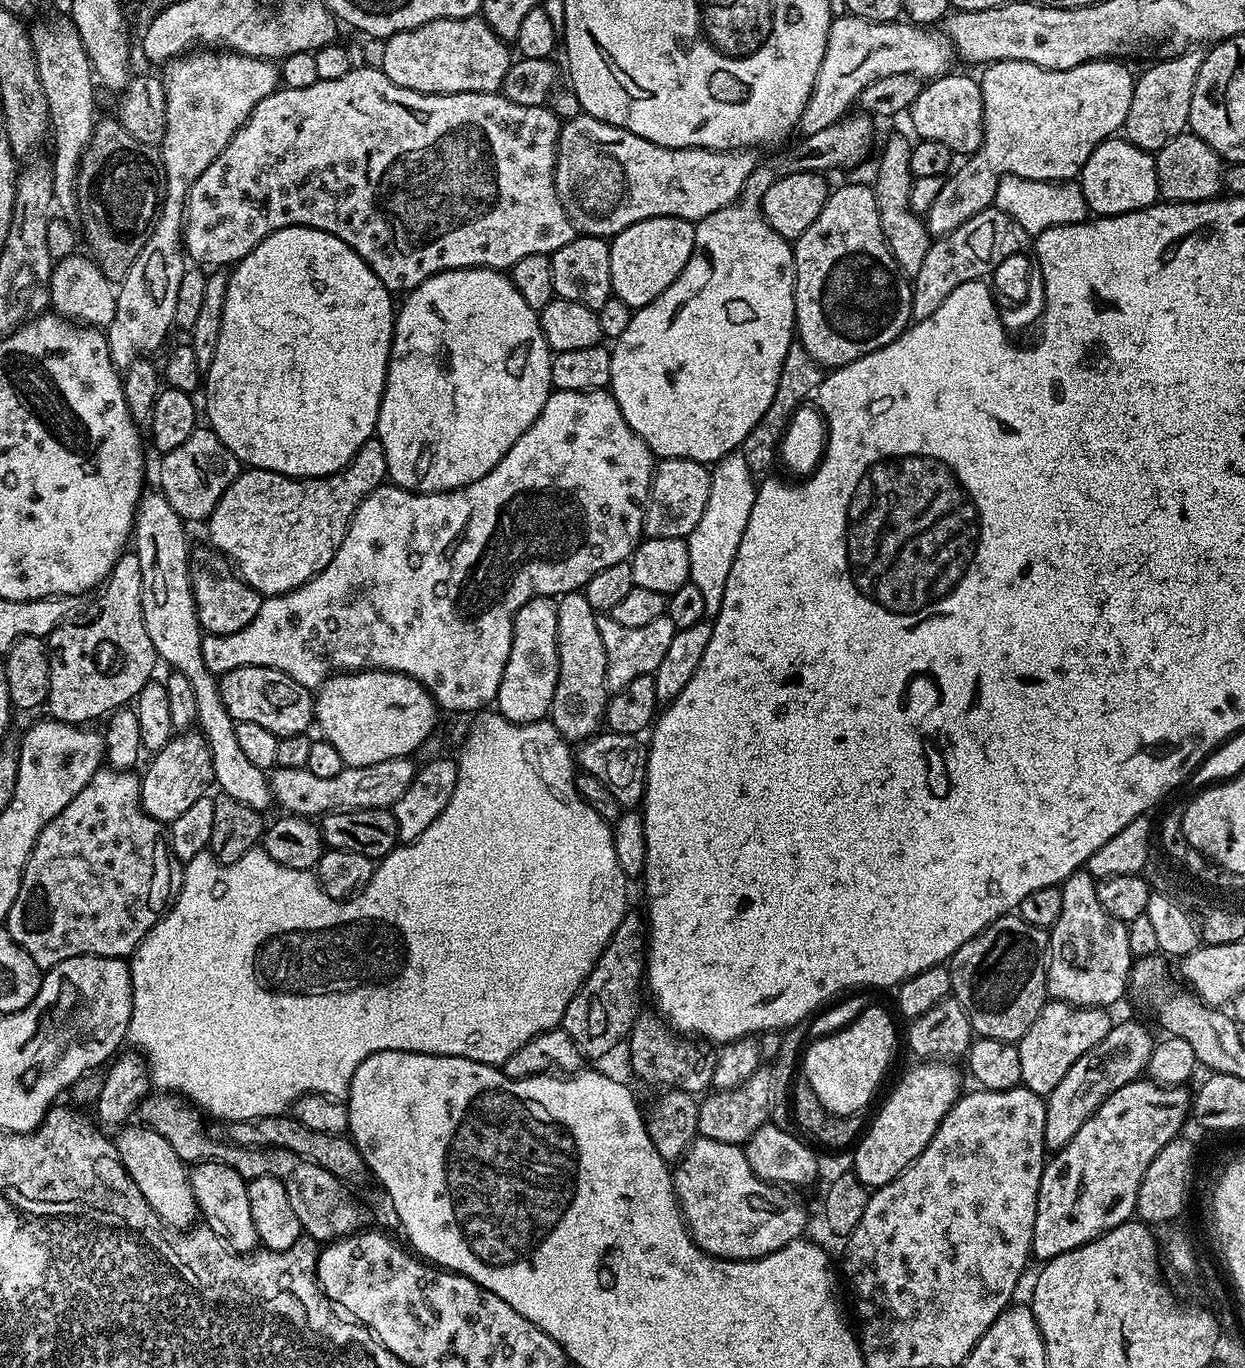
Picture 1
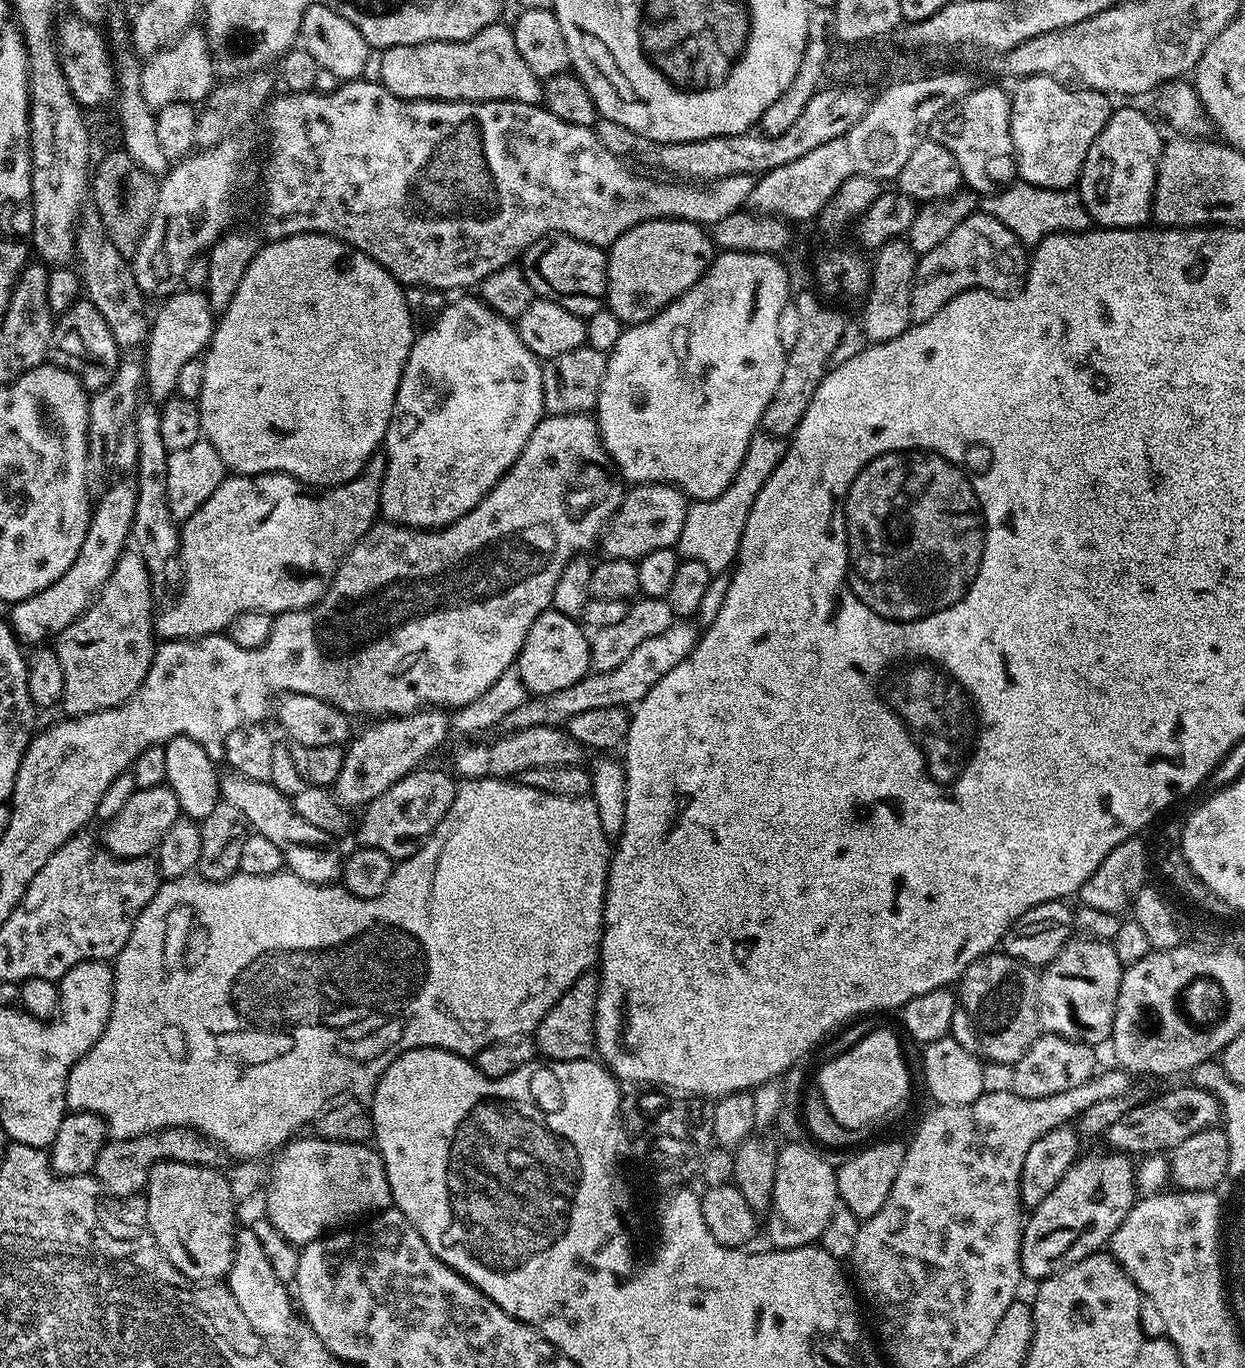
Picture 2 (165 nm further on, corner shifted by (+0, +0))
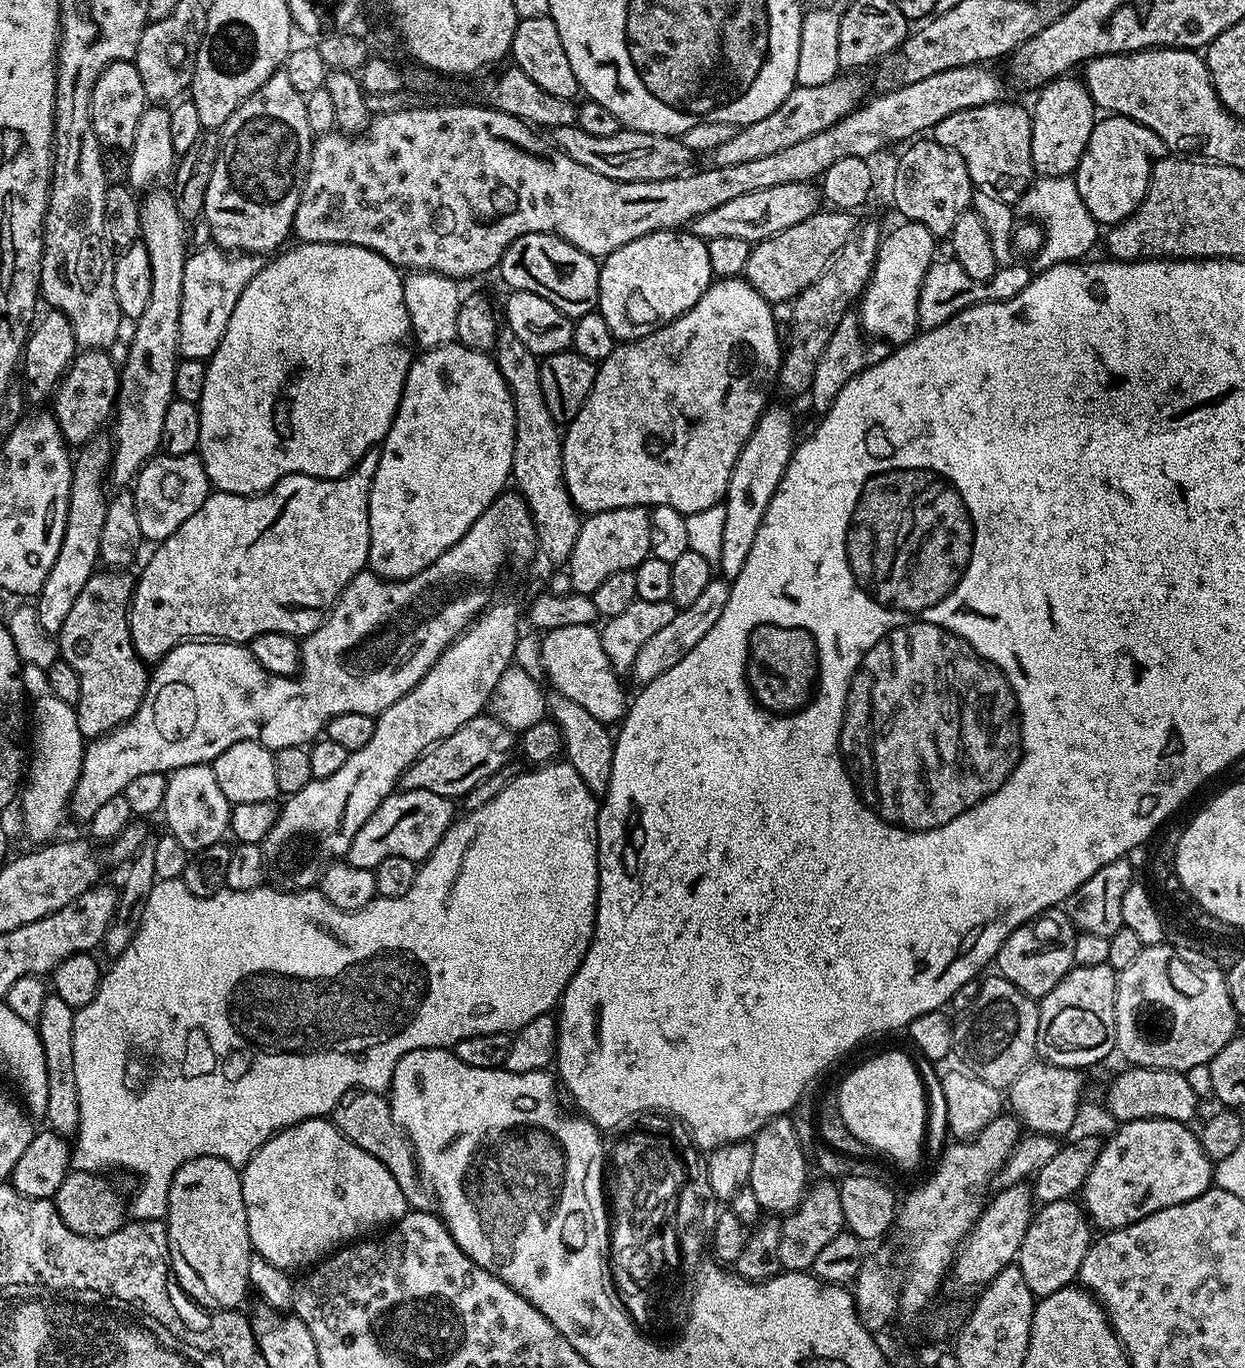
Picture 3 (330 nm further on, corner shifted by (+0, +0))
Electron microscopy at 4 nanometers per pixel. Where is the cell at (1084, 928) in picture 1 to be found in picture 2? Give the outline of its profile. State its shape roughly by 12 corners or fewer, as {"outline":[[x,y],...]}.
{"outline":[[1073,938],[1039,969],[1044,1032],[1111,1037],[1122,975],[1111,942]]}

